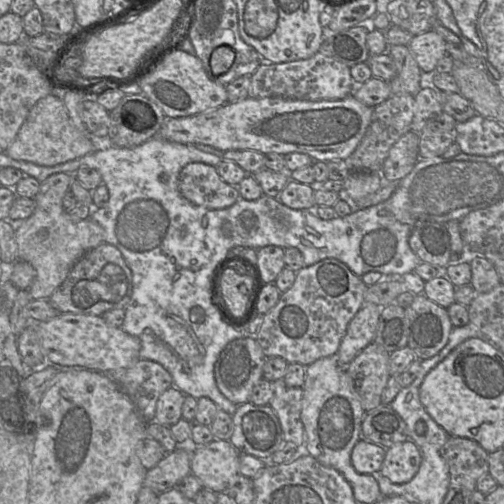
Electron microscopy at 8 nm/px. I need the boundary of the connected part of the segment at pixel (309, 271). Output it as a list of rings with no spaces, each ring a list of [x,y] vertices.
[[[324,259],[312,266],[304,267],[296,273],[292,287],[281,293],[277,304],[263,315],[262,324],[255,338],[267,358],[280,357],[289,364],[298,363],[309,366],[320,358],[335,357],[349,323],[365,304],[367,288],[361,277],[355,275],[337,259]]]

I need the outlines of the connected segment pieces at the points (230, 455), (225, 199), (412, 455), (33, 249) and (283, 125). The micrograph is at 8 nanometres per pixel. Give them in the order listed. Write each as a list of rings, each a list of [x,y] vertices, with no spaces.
[[[214,439],[208,444],[191,448],[191,473],[200,480],[204,488],[216,494],[226,491],[230,481],[239,473],[239,466],[240,452],[229,440]]]
[[[200,162],[181,170],[178,188],[188,201],[207,209],[228,208],[240,199],[237,186],[226,183],[216,167]]]
[[[410,439],[386,449],[380,474],[394,484],[404,484],[413,479],[421,465],[421,454]]]
[[[56,173],[40,183],[34,197],[36,208],[25,220],[10,221],[14,225],[18,260],[30,263],[36,270],[36,277],[28,289],[32,299],[49,299],[63,283],[75,263],[89,250],[105,242],[104,229],[90,218],[73,221],[63,208],[63,198],[75,174]]]
[[[353,94],[340,100],[297,100],[279,97],[253,98],[226,103],[214,109],[187,117],[166,118],[157,136],[181,144],[208,145],[222,152],[251,150],[264,155],[305,153],[315,161],[346,160],[357,148],[372,119],[373,108],[359,101]]]

